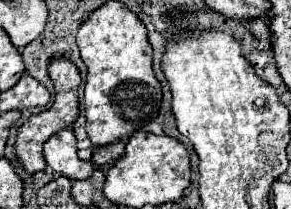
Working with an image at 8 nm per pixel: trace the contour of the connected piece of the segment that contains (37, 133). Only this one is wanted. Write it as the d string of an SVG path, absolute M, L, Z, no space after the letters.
M58 57L58 59L50 61L50 65L48 65L48 77L52 79L54 89L56 89L52 107L50 107L48 111L44 111L44 113L32 115L32 117L18 129L18 137L16 137L16 155L18 155L18 161L20 161L20 163L24 165L24 169L26 169L28 173L32 173L32 175L46 169L46 161L44 161L44 155L42 155L44 143L46 143L54 133L58 133L60 129L70 127L70 125L78 119L78 87L80 87L80 73L78 73L78 67L76 67L70 59Z

